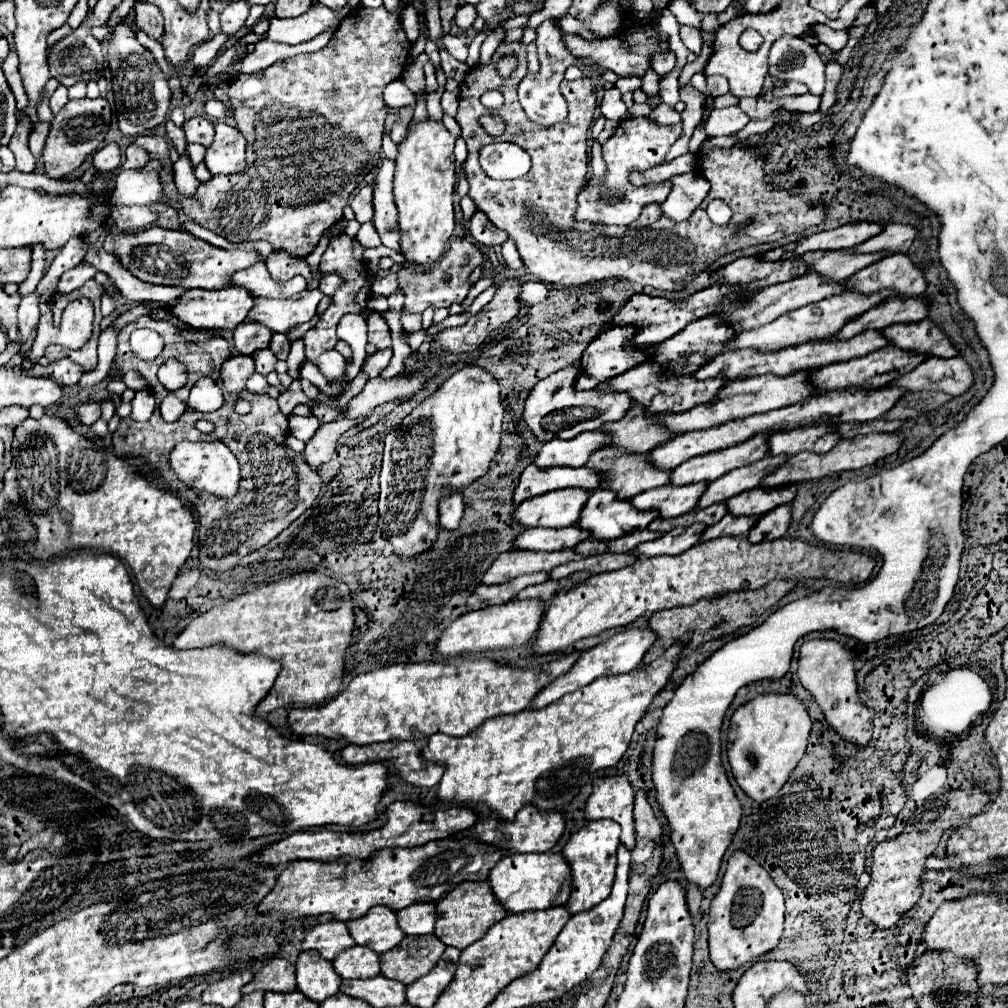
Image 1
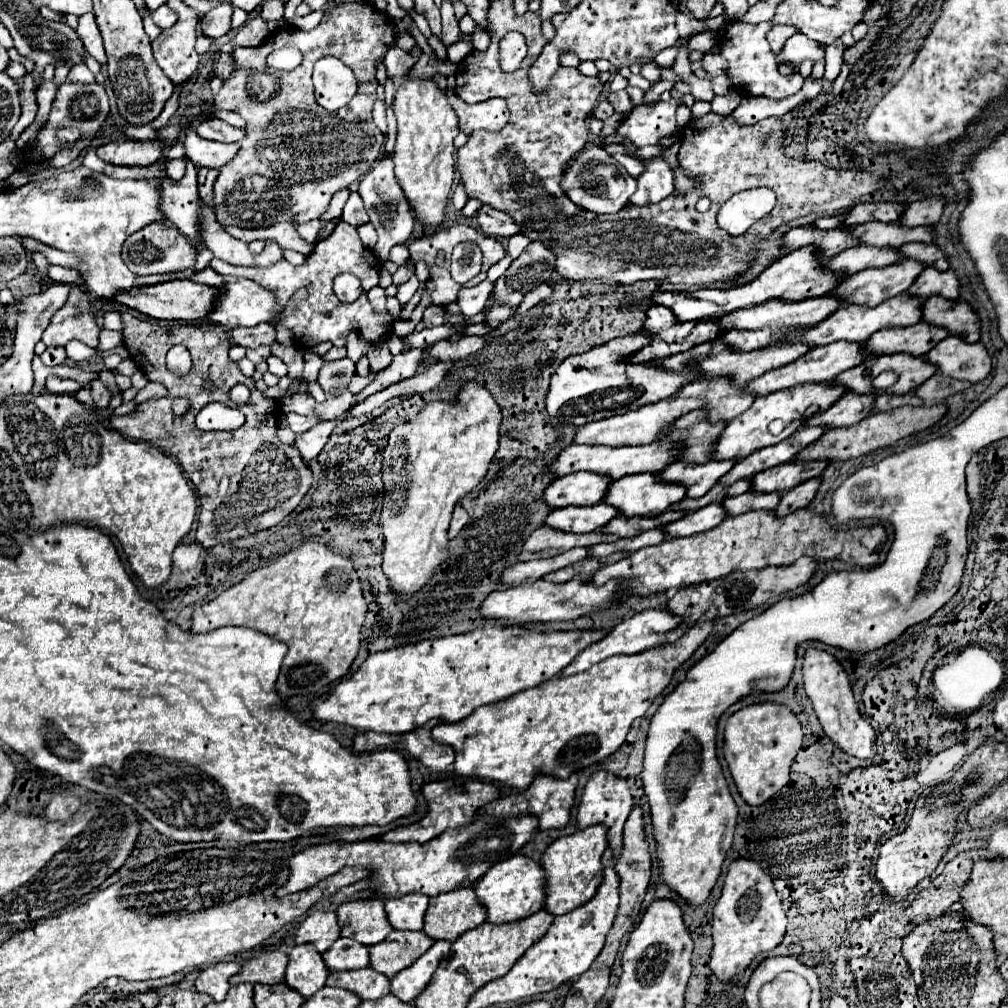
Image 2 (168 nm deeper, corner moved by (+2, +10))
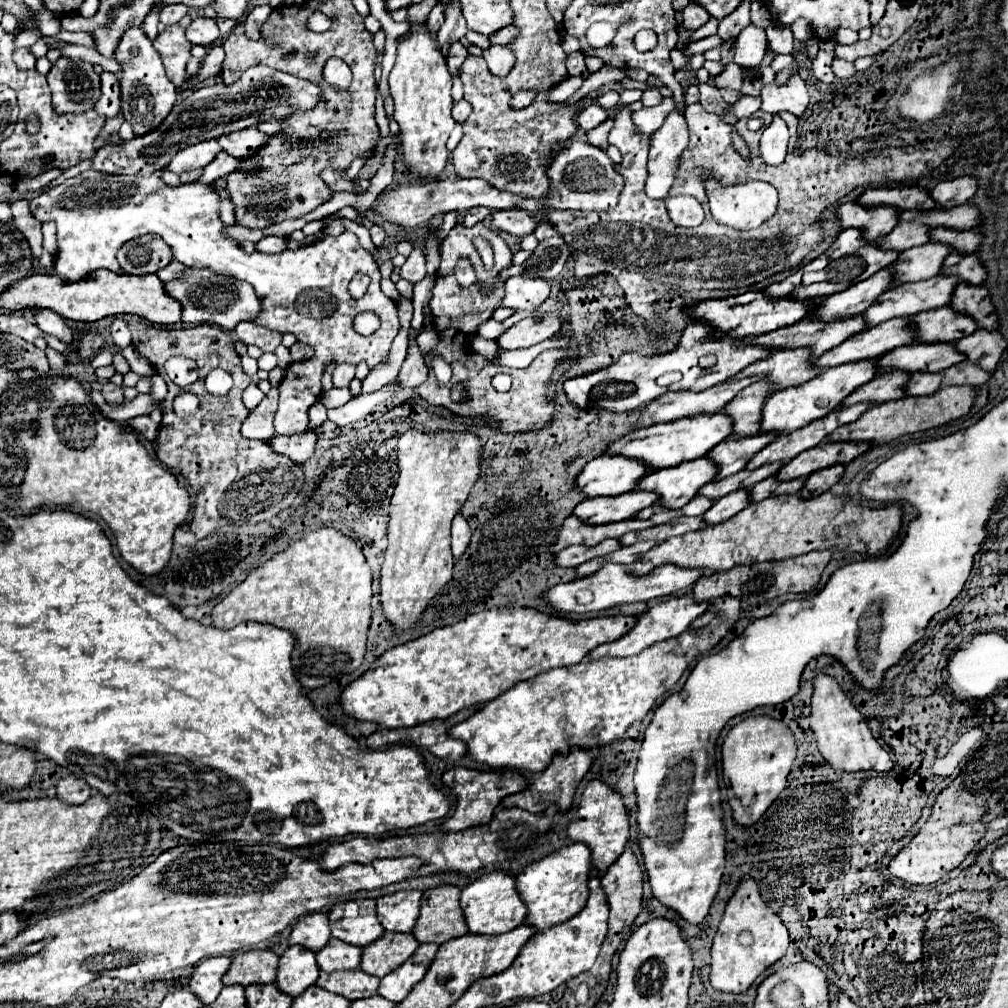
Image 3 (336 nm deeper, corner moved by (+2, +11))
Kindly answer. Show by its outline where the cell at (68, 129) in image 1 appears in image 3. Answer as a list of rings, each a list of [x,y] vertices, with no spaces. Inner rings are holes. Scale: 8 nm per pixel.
[[[59,57],[53,63],[47,81],[57,113],[85,113],[95,107],[101,95],[99,75],[93,71],[93,65],[85,61]]]

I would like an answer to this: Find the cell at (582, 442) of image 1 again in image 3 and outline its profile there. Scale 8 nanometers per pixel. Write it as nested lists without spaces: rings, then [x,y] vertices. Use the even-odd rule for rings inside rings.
[[[751,375],[741,381],[725,381],[723,385],[713,385],[705,391],[677,391],[665,393],[663,397],[651,401],[643,407],[639,415],[639,427],[669,423],[681,417],[697,417],[701,413],[721,411],[741,389],[763,379],[763,375]]]

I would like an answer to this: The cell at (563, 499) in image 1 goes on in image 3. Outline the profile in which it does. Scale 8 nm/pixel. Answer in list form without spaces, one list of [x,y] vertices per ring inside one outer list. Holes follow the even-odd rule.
[[[599,455],[585,465],[577,477],[577,485],[587,497],[613,497],[637,489],[639,481],[649,471],[649,465],[639,459]]]

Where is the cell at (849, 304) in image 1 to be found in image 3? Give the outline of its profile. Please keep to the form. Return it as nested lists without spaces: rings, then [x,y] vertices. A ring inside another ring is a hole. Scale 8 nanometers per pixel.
[[[933,243],[919,245],[913,249],[907,249],[899,255],[895,265],[891,265],[897,281],[895,283],[909,283],[909,281],[925,281],[941,273],[945,257],[953,251],[951,245],[945,243]]]

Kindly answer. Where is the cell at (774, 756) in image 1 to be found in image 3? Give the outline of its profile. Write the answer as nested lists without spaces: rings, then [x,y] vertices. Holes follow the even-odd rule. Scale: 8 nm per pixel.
[[[757,715],[747,717],[735,725],[721,747],[723,777],[729,779],[729,805],[733,809],[733,821],[741,827],[755,825],[761,815],[771,807],[779,793],[787,785],[787,775],[795,761],[797,745],[793,733],[783,721]]]

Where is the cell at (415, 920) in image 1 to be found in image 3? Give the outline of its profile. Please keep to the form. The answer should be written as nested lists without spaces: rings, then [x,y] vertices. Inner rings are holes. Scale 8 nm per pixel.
[[[397,891],[377,899],[377,919],[385,931],[407,933],[419,917],[421,891]]]

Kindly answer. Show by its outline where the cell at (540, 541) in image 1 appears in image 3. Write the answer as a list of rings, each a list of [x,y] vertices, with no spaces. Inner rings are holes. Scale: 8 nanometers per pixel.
[[[629,491],[615,497],[593,497],[579,503],[573,515],[577,515],[581,521],[587,521],[591,525],[625,521],[635,517],[641,509],[659,501],[659,497],[661,497],[659,493],[651,493],[651,491]]]

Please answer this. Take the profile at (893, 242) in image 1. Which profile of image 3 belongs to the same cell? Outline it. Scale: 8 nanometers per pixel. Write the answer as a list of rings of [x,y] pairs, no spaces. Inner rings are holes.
[[[957,177],[957,179],[951,179],[951,181],[941,181],[933,191],[933,199],[937,203],[937,207],[955,207],[955,205],[961,205],[965,203],[967,199],[971,199],[977,191],[977,179],[975,177]]]

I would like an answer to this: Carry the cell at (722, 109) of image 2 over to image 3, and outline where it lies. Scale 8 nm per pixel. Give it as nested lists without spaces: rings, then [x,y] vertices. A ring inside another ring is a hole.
[[[741,95],[735,105],[729,105],[729,113],[737,115],[739,119],[749,117],[759,109],[761,109],[761,97],[747,97],[747,95]]]

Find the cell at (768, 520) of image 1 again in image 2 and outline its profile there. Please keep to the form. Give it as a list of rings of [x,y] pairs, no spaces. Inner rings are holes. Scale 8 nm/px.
[[[811,478],[795,488],[791,488],[789,492],[785,492],[779,500],[779,506],[775,508],[775,516],[777,518],[785,518],[789,514],[793,514],[795,510],[801,510],[801,508],[807,508],[809,502],[813,500],[815,492],[819,488],[819,478]]]

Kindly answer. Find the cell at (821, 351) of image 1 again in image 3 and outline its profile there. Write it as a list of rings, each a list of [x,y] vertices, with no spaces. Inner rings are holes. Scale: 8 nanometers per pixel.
[[[935,275],[919,283],[903,283],[885,291],[863,317],[869,327],[889,321],[893,317],[911,317],[921,311],[949,305],[951,295],[961,279],[955,275]]]

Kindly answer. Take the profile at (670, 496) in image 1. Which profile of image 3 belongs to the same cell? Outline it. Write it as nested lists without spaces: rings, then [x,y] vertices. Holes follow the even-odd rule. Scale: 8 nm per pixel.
[[[757,433],[757,435],[749,435],[749,437],[731,435],[725,441],[721,441],[707,455],[709,459],[713,459],[717,463],[717,469],[719,469],[717,479],[729,477],[729,475],[745,469],[745,465],[751,461],[751,457],[755,453],[759,453],[765,445],[775,441],[775,437],[777,437],[777,433]]]

